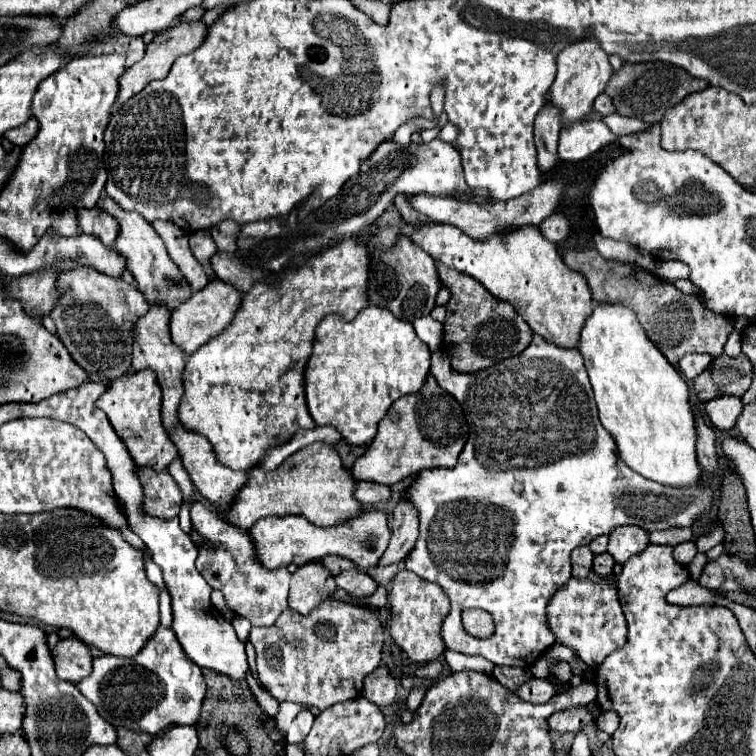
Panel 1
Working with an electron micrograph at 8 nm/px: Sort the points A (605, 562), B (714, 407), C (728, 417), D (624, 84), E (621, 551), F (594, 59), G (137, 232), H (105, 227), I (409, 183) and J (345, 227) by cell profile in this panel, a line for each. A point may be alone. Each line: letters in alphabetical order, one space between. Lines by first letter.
A
B C
D
E
F
G
H
I J

